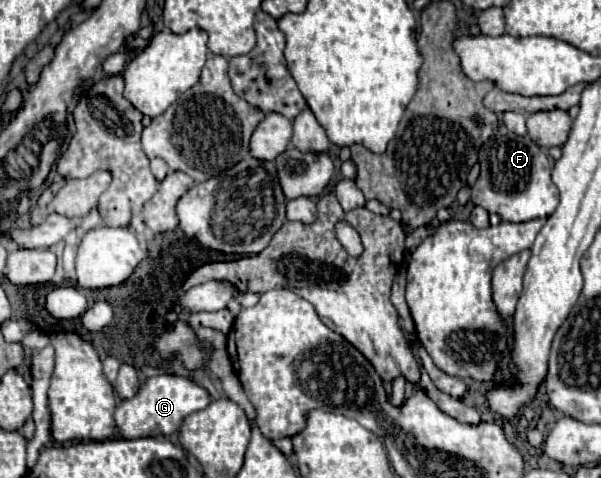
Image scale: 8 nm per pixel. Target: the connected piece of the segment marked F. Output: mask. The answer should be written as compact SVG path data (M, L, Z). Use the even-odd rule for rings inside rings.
M503 133L493 137L483 155L479 157L481 175L473 185L473 203L497 213L503 221L523 223L531 219L549 217L559 203L559 191L551 181L551 161L547 153L533 143L527 135L519 137L515 133Z

